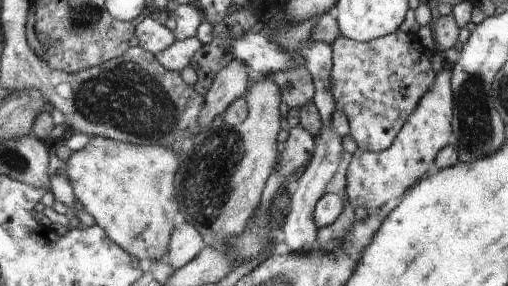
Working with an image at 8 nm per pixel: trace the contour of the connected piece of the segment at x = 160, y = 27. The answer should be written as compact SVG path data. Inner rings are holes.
M141 16L138 24L138 32L135 36L139 39L139 44L145 50L151 51L154 55L169 48L175 42L175 36L171 30L167 30L165 25L153 20L153 16Z

